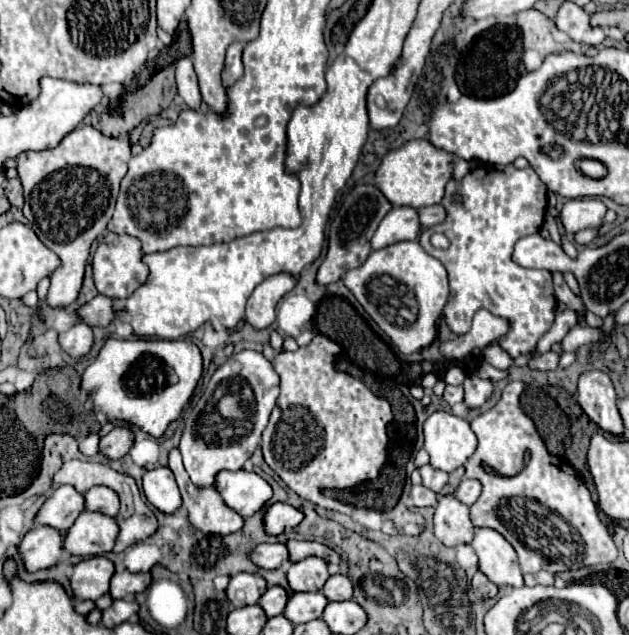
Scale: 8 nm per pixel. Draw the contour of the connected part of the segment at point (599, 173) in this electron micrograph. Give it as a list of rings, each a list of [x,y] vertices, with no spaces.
[[[581,159],[581,161],[579,161],[579,169],[581,169],[583,175],[593,177],[593,179],[601,179],[601,177],[605,177],[605,173],[607,173],[605,165],[599,163],[599,161],[593,161],[593,159]]]

